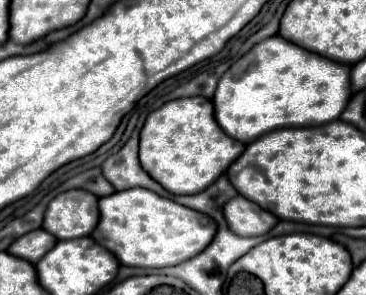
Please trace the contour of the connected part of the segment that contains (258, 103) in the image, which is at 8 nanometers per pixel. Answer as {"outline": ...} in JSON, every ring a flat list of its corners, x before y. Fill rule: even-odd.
{"outline":[[272,35,258,45,254,45,244,57,240,57,218,81,218,89,214,93,214,111,216,121,230,137,242,141,244,145,252,143,260,135,280,129,280,127,310,127,310,125,324,125,334,121,342,115,350,101,348,89,348,69,346,63,338,63,316,55,314,51,302,49,280,35]]}

